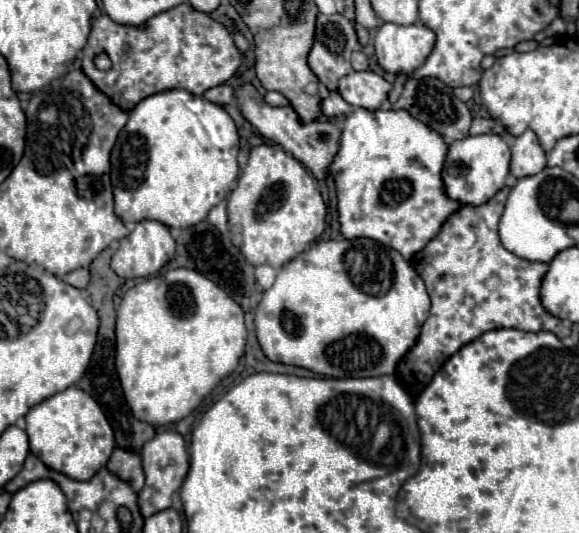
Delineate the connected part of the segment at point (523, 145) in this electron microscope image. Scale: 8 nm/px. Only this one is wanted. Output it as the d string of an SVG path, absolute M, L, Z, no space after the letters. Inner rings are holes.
M526 131L514 139L512 145L512 161L510 161L510 175L516 179L536 175L546 167L546 153L542 151L534 131Z

